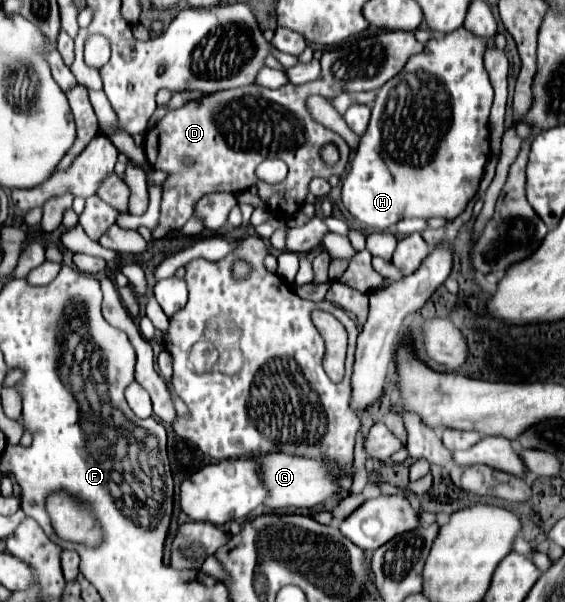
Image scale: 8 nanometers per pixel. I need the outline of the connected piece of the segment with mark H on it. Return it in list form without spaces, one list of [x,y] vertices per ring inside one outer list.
[[[467,28],[453,30],[451,34],[445,34],[445,36],[435,36],[425,44],[423,52],[419,52],[419,54],[415,54],[407,60],[405,68],[395,78],[391,78],[391,82],[383,84],[377,90],[377,98],[375,98],[375,104],[371,108],[369,128],[361,136],[359,150],[353,154],[349,174],[343,180],[343,192],[341,192],[343,194],[343,204],[347,206],[347,210],[351,212],[353,218],[357,218],[359,222],[363,222],[365,226],[369,226],[373,230],[383,232],[383,230],[389,230],[393,224],[397,224],[403,218],[435,218],[435,216],[441,216],[441,218],[453,220],[465,210],[467,202],[477,192],[477,186],[479,186],[481,176],[483,176],[485,162],[489,158],[489,122],[487,120],[489,120],[489,110],[491,110],[491,104],[493,104],[493,86],[491,86],[489,74],[483,66],[485,46],[487,46],[487,40],[483,36],[475,36]]]

